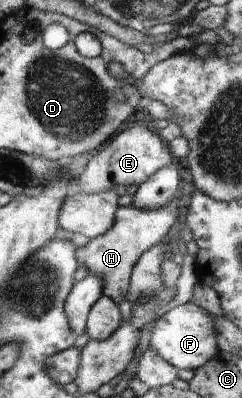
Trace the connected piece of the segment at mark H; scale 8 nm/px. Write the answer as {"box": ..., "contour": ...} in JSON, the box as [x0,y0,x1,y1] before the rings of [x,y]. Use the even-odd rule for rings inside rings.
{"box":[76,198,178,304],"contour":[[[176,198],[168,205],[158,209],[138,209],[133,205],[119,207],[115,213],[113,226],[89,240],[76,252],[78,264],[85,266],[87,272],[102,280],[102,294],[109,297],[115,304],[126,299],[130,276],[139,257],[149,248],[161,243],[178,214]]]}

